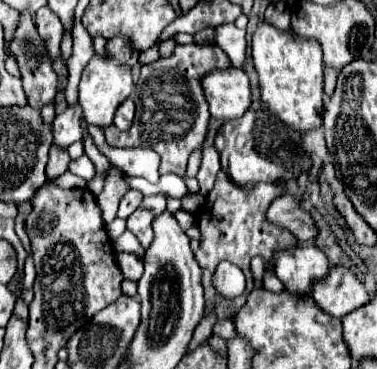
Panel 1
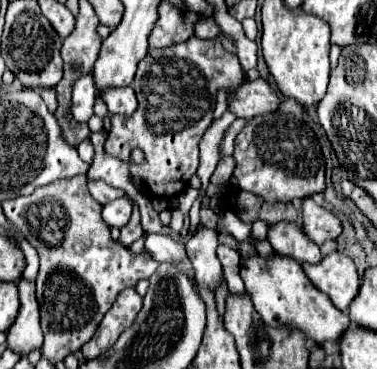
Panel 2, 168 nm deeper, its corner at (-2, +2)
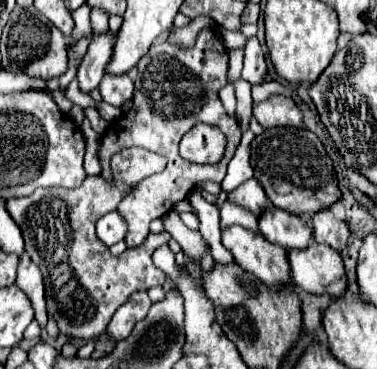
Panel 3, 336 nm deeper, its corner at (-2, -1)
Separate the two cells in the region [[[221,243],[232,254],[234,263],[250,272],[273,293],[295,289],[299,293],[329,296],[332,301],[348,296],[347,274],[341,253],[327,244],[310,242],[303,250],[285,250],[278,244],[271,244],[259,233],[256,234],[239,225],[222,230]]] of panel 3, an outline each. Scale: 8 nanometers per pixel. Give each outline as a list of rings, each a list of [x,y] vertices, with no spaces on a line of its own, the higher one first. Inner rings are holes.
[[[239,225],[223,229],[220,240],[223,246],[231,252],[234,263],[242,267],[245,272],[253,274],[271,292],[282,293],[288,289],[295,289],[288,251],[285,248],[278,244],[271,244],[261,233],[256,234]]]
[[[312,241],[303,250],[288,250],[288,257],[297,292],[329,296],[332,301],[348,296],[343,258],[331,246]]]

